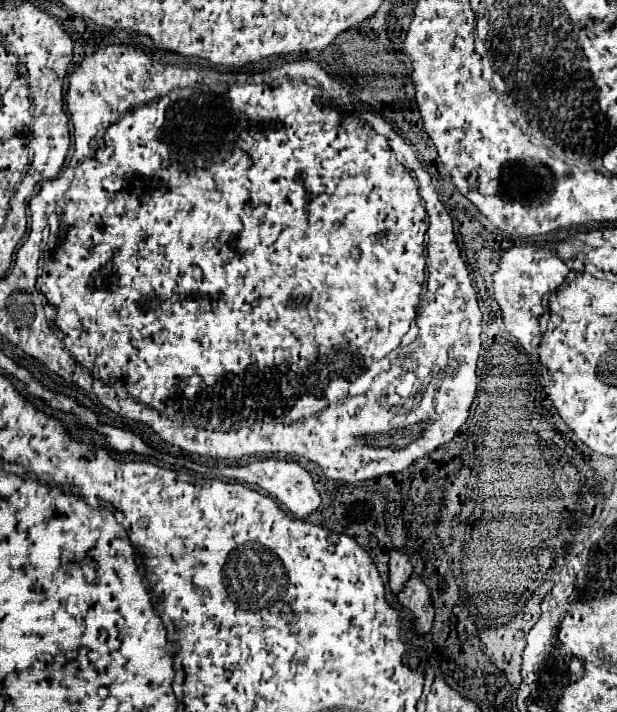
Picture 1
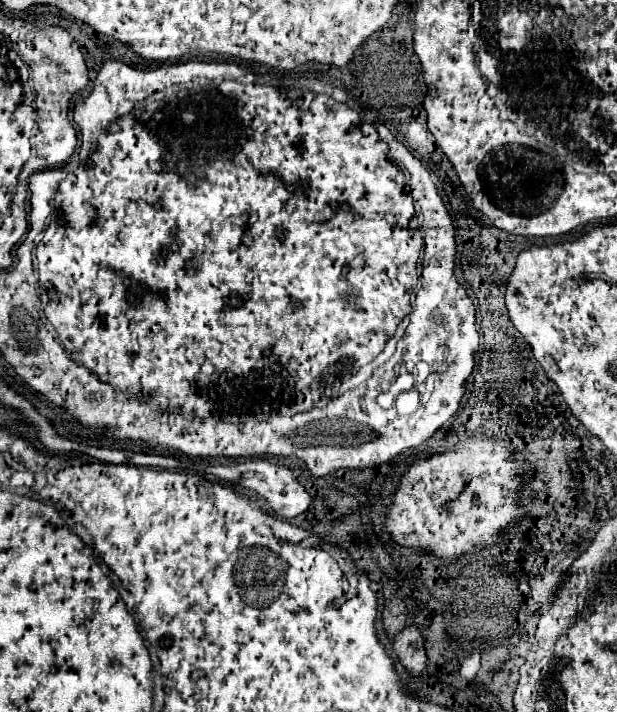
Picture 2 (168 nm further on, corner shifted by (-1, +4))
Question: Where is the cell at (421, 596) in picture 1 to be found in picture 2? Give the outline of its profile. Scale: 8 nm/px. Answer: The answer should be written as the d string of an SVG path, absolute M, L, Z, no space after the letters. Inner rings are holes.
M414 626L404 628L404 632L400 632L394 638L392 646L400 664L406 668L406 672L410 676L420 676L420 672L426 668L424 638L420 636L420 632Z

